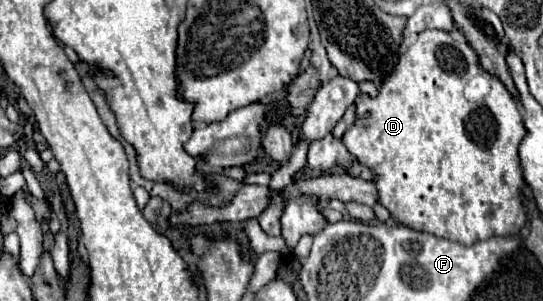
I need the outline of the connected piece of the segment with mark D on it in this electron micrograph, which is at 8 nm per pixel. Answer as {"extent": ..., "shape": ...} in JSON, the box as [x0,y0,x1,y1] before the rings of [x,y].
{"extent":[344,29,526,245],"shape":[[[426,29],[400,55],[394,73],[382,81],[378,95],[372,99],[362,93],[356,99],[358,121],[344,133],[346,149],[378,175],[374,183],[380,203],[394,219],[416,231],[426,231],[462,245],[518,233],[526,221],[520,195],[524,177],[518,159],[518,145],[524,137],[522,115],[514,97],[496,77],[490,77],[490,93],[480,103],[468,101],[464,89],[478,75],[490,77],[480,67],[478,55],[468,43],[454,41],[448,31]]]}

